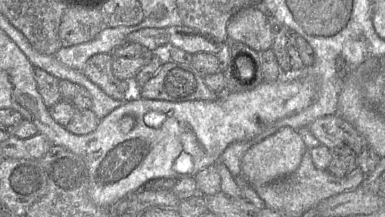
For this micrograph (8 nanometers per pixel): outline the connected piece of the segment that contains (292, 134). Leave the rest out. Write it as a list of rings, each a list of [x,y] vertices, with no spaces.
[[[290,127],[281,128],[244,153],[241,159],[241,175],[253,188],[273,183],[295,172],[306,150],[308,148],[297,130]]]

